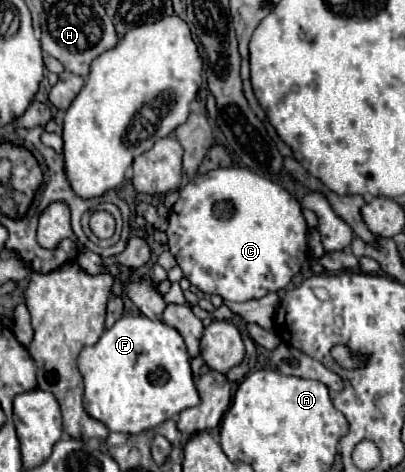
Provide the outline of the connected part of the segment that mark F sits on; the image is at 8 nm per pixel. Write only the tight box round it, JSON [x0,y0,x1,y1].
[78,316,200,434]

